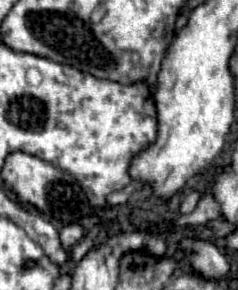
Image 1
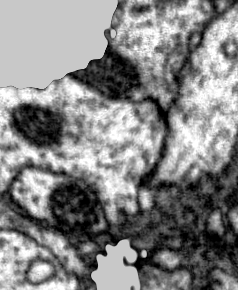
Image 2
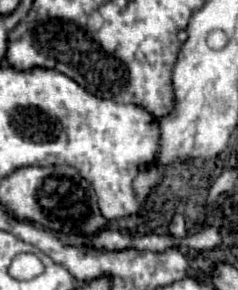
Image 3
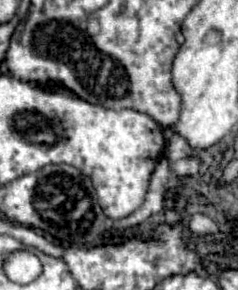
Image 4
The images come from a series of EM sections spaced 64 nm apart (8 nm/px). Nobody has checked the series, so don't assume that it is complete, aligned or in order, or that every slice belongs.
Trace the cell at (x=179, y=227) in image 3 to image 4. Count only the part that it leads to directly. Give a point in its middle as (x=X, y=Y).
(x=59, y=200)

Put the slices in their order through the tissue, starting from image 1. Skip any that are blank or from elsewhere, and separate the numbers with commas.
1, 2, 3, 4

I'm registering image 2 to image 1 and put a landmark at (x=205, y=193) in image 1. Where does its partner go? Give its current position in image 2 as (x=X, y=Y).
(x=212, y=209)

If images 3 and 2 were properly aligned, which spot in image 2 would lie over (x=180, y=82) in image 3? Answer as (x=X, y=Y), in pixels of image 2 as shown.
(x=192, y=90)

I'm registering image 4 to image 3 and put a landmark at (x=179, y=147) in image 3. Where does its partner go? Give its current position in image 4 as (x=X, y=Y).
(x=176, y=144)

